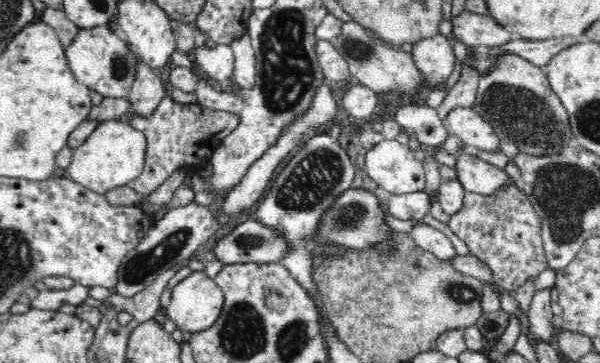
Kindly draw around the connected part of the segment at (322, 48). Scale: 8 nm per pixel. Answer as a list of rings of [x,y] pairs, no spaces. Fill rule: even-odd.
[[[317,40],[316,58],[326,81],[332,81],[335,84],[343,84],[351,75],[350,68],[346,59],[340,55],[338,50],[334,49],[332,42],[328,40]]]

